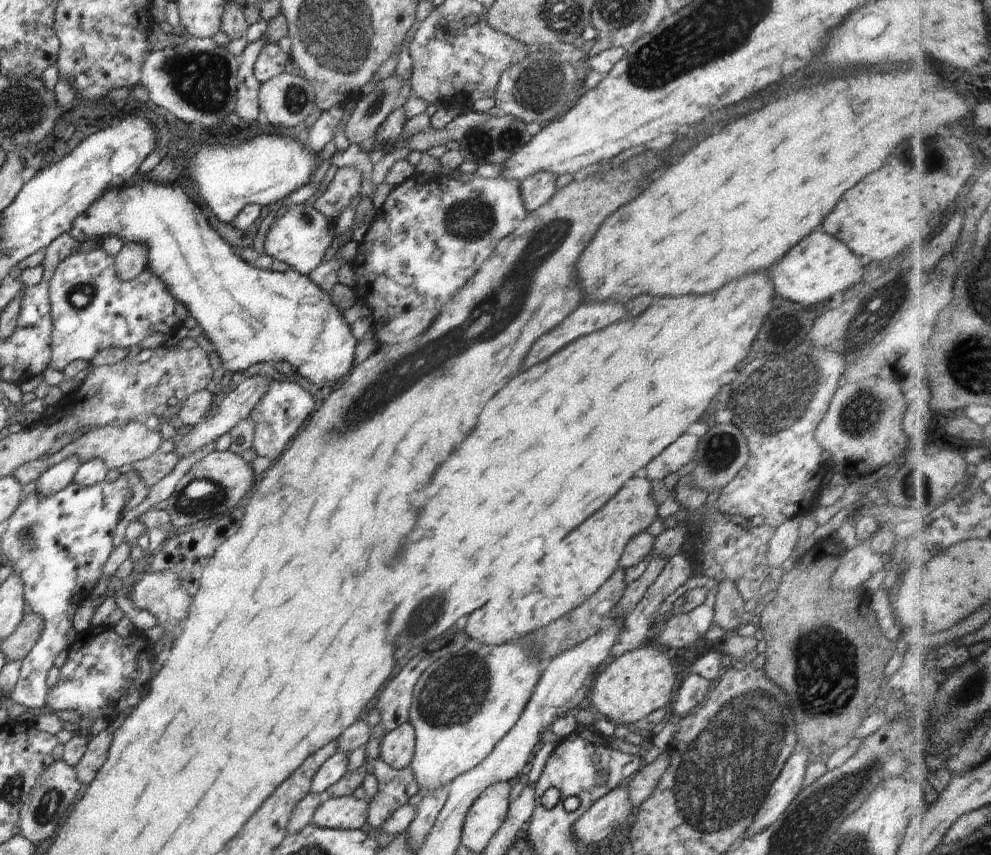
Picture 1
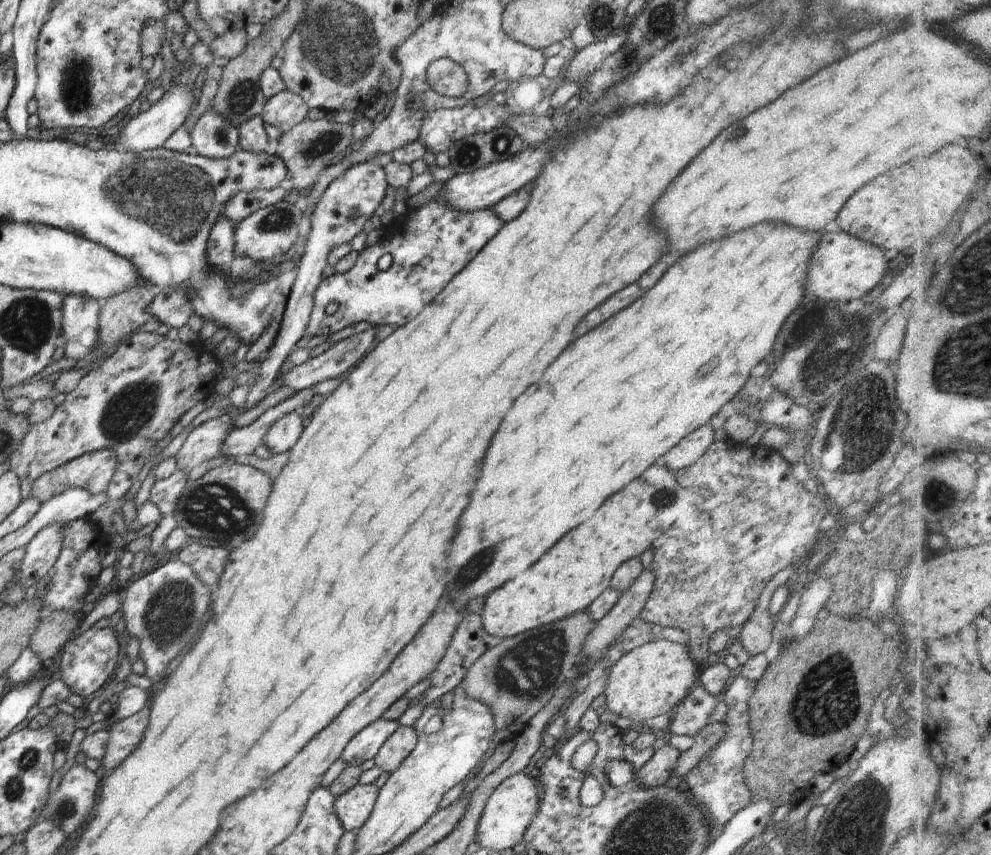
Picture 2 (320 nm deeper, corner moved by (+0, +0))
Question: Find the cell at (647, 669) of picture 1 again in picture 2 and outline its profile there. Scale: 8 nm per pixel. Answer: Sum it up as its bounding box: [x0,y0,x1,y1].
[604,639,698,723]

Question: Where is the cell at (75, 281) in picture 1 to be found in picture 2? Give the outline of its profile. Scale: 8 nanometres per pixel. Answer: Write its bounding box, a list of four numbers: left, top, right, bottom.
[63,295,102,361]

